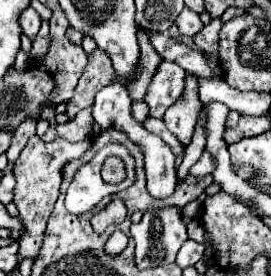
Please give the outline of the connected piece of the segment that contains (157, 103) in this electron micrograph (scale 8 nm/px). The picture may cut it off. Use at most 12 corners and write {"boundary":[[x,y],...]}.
{"boundary":[[161,61],[147,105],[161,119],[185,91],[185,71]]}

